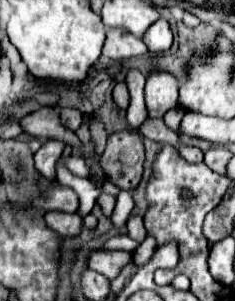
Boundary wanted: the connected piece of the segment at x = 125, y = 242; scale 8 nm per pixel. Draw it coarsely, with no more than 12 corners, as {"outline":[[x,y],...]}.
{"outline":[[129,235],[113,237],[105,249],[135,251],[139,241]]}

